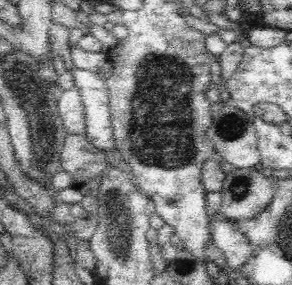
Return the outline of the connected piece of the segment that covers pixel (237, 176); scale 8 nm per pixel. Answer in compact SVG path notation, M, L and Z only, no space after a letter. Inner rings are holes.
M235 169L225 175L219 215L232 222L258 216L274 196L269 173L256 169Z

